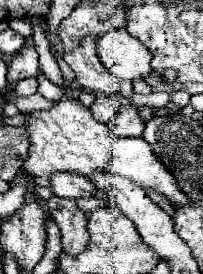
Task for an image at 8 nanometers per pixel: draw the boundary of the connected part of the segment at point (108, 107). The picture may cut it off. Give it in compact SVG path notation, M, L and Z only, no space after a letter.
M98 96L90 108L92 116L104 124L108 124L108 120L112 120L112 116L118 110L120 110L120 98L118 96Z

